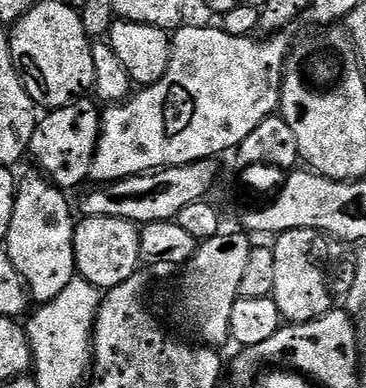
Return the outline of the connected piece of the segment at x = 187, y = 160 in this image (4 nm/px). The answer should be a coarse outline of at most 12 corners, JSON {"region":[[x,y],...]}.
{"region":[[181,25],[100,116],[93,184],[216,159],[277,114],[287,34]]}

